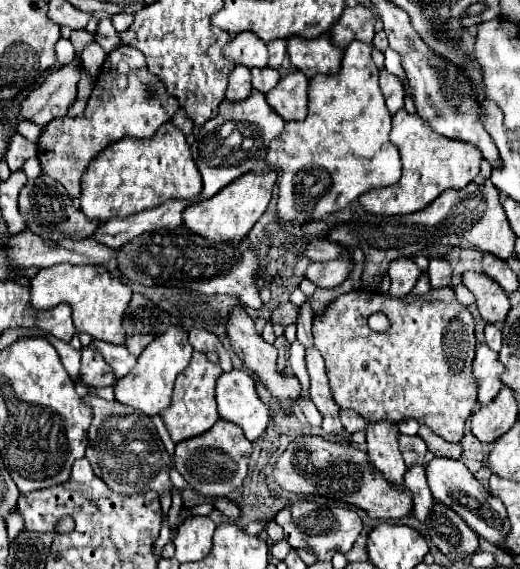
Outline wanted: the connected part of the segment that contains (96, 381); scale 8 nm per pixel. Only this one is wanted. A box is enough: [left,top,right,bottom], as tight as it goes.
[80,347,114,387]

